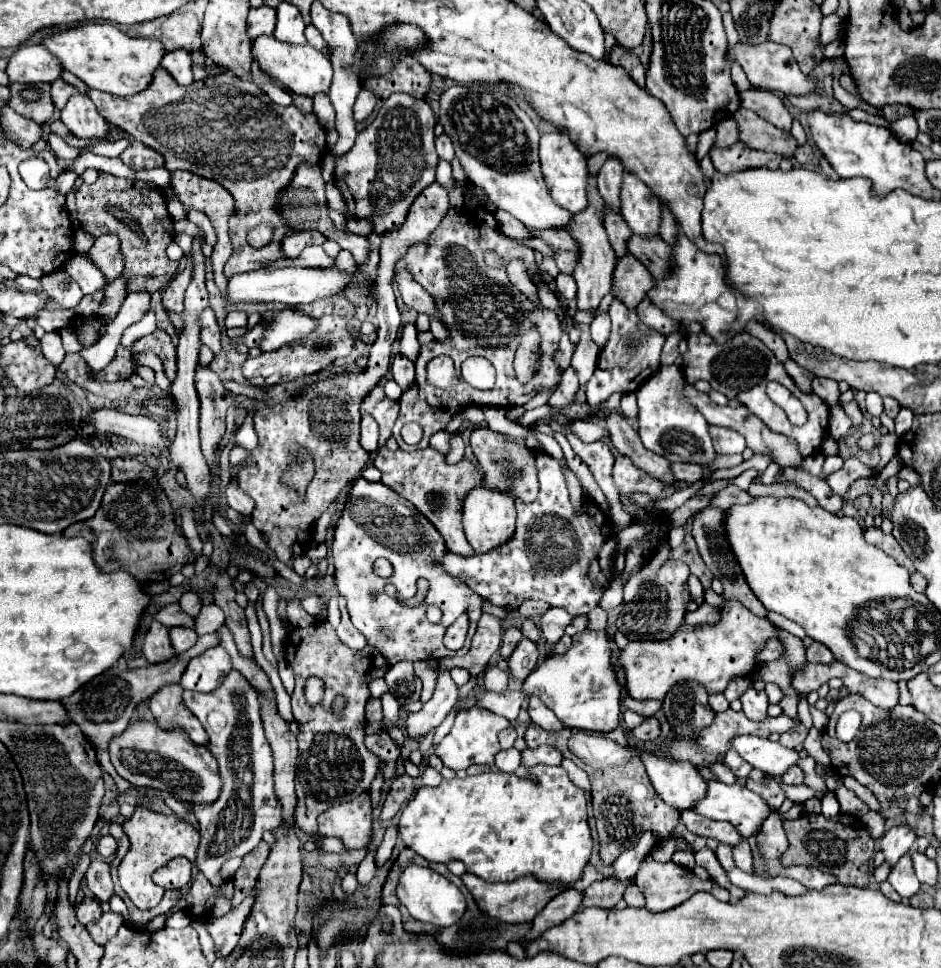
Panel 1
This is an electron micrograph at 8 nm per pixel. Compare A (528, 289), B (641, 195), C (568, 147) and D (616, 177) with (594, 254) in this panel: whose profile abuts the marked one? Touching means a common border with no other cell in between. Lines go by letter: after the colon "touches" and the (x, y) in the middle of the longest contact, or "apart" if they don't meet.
A: apart
B: apart
C: touches (587, 197)
D: touches (598, 192)

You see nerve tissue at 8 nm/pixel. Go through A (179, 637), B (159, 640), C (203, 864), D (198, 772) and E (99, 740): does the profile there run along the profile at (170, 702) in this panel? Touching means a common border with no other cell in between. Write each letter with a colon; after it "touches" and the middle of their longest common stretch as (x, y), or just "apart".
A: apart
B: apart
C: touches (196, 717)
D: touches (183, 732)
E: touches (162, 688)

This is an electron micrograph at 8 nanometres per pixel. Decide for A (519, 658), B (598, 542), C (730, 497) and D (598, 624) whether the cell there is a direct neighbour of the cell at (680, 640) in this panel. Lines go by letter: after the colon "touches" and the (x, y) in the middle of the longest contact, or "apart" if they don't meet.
A: apart
B: apart
C: apart
D: apart

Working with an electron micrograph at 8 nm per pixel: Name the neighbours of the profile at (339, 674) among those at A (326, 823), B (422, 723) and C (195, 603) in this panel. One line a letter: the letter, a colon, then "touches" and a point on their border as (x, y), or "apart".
A: touches (327, 809)
B: apart
C: apart

